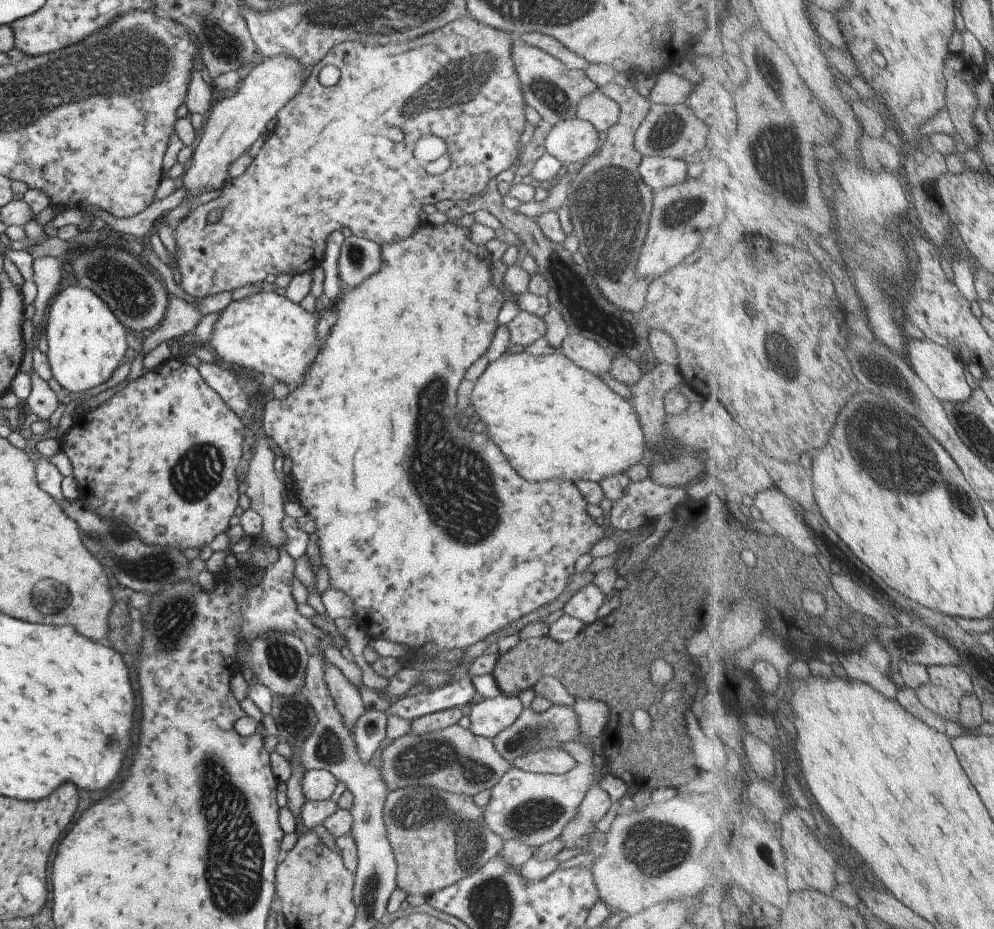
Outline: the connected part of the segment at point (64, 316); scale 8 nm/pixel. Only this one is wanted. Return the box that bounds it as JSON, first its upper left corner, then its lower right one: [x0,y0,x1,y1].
[45,284,127,392]

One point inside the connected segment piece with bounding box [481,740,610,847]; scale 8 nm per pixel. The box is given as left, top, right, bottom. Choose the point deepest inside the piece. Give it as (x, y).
(533, 808)

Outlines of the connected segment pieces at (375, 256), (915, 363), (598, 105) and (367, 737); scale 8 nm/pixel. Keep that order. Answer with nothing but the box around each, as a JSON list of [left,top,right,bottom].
[[337,235,381,288],[907,338,971,402],[576,87,620,133],[353,712,386,762]]

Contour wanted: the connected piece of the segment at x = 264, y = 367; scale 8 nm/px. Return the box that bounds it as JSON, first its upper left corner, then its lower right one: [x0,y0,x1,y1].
[209,289,321,390]

